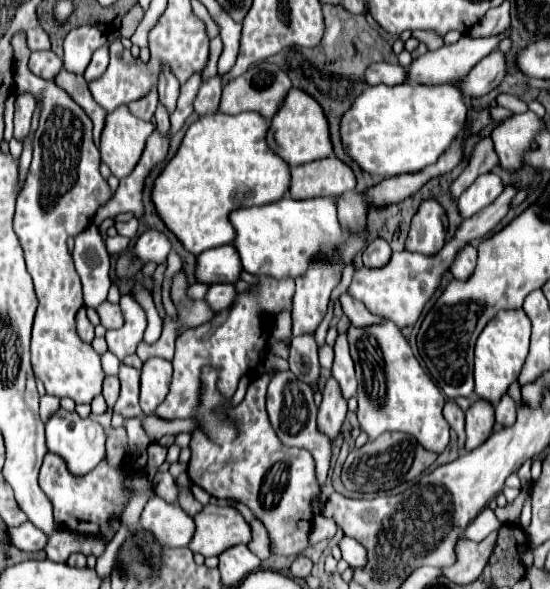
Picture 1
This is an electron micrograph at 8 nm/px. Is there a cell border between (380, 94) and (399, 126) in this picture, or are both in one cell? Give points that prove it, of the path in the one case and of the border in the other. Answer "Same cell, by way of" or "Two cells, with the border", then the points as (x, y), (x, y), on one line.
Same cell, by way of (393, 108)

